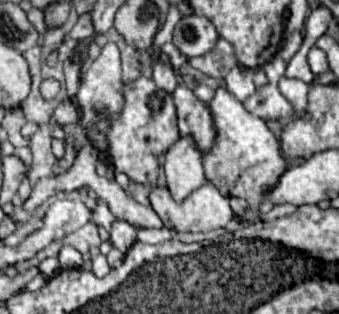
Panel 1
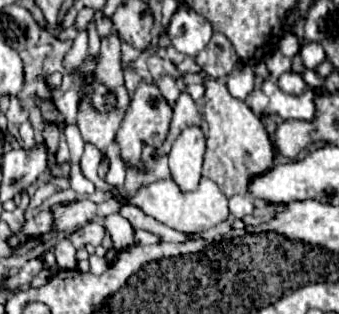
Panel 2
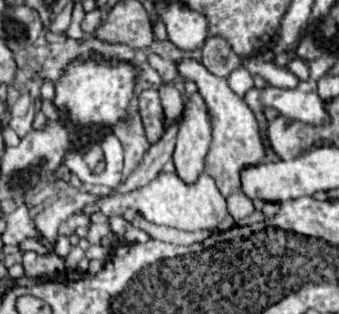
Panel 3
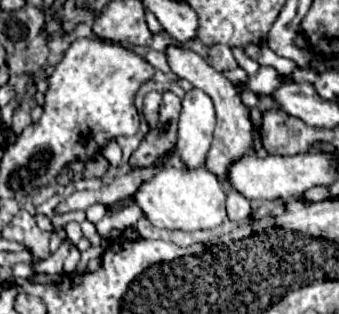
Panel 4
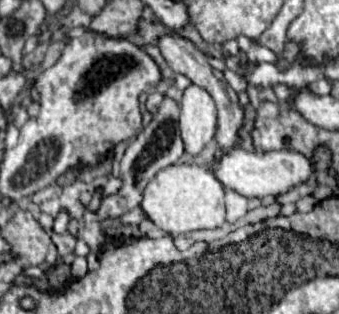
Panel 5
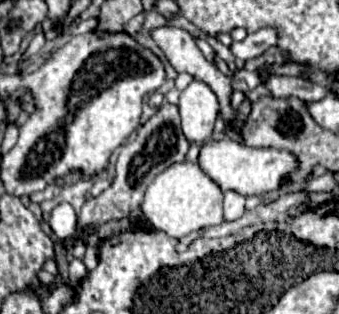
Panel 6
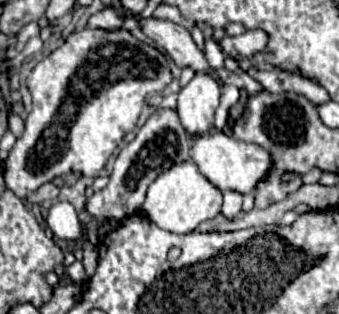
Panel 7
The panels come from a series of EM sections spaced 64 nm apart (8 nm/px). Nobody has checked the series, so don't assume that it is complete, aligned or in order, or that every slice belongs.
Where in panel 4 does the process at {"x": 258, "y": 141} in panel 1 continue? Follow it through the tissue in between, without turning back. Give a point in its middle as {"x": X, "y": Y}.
{"x": 233, "y": 135}

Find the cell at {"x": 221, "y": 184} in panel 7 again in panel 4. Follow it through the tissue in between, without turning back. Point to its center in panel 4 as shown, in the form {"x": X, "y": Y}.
{"x": 268, "y": 178}

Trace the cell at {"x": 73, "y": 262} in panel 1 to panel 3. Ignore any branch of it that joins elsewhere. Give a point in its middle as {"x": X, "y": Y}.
{"x": 63, "y": 248}

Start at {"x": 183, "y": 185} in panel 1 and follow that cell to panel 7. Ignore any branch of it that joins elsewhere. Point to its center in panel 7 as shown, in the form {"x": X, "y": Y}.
{"x": 197, "y": 104}

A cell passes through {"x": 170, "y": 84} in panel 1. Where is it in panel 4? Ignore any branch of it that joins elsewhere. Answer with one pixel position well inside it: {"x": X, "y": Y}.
{"x": 161, "y": 142}

